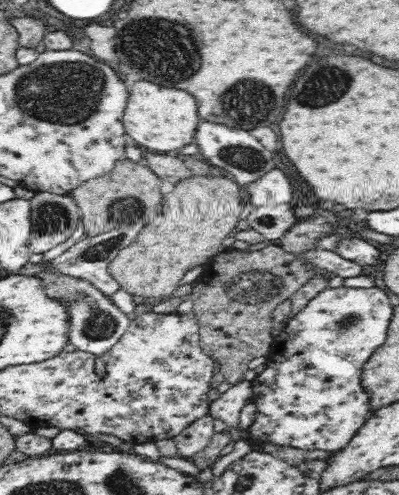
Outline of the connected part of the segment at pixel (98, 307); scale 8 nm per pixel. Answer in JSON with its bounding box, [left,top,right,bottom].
[35,214,130,356]

